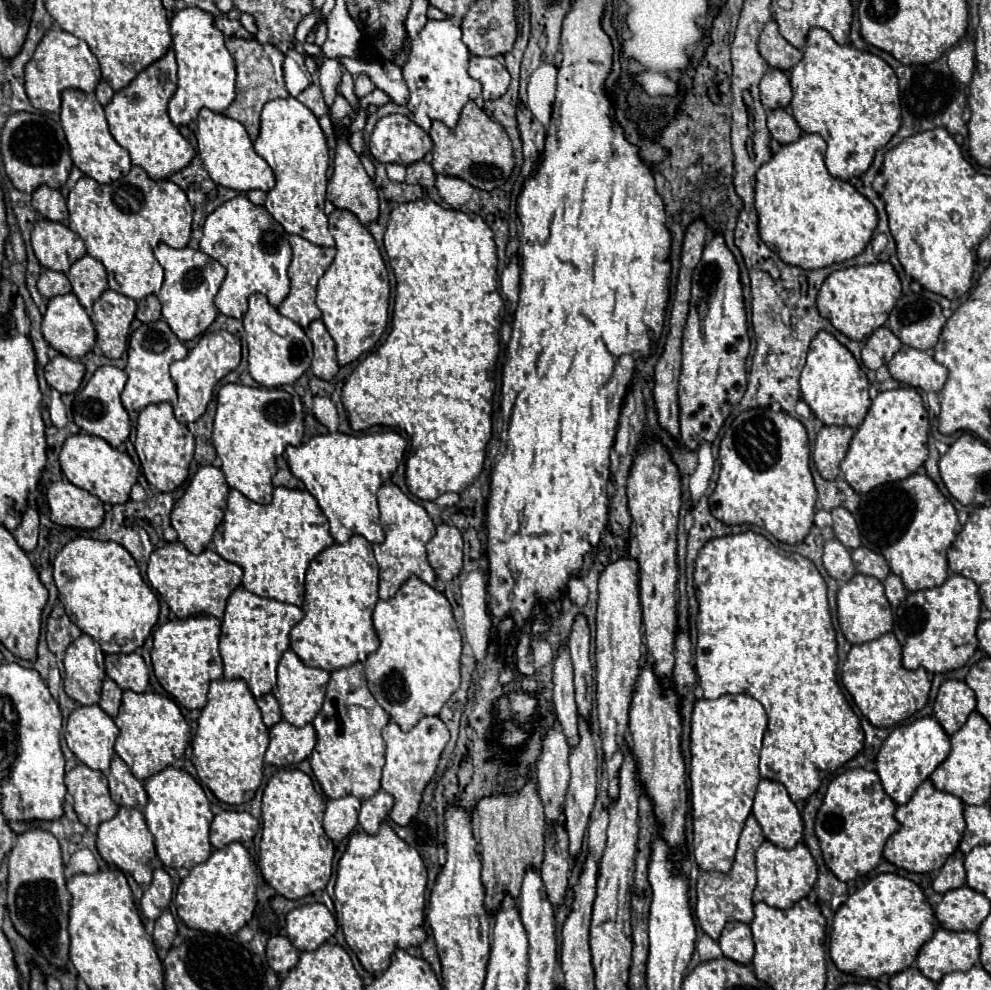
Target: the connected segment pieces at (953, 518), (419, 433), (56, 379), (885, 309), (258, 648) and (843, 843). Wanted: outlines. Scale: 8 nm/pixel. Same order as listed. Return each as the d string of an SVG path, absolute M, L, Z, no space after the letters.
M913 474L901 482L883 484L863 494L855 518L863 546L885 556L891 572L903 580L909 592L929 590L947 580L945 554L961 530L961 524L953 504L927 474Z
M415 200L415 202L405 202L399 204L391 216L389 224L385 230L385 252L389 256L395 280L397 280L397 298L395 298L395 308L393 308L393 330L387 336L385 344L381 344L377 350L369 352L353 370L349 380L343 386L343 406L347 408L349 414L349 424L355 432L369 430L371 426L393 426L399 430L405 430L405 434L411 440L411 448L407 462L405 462L405 476L407 476L407 488L413 496L421 500L437 500L439 494L443 492L461 492L465 490L483 470L485 462L485 446L492 436L492 414L493 408L491 398L493 398L493 368L495 368L497 354L499 354L499 312L503 306L503 298L499 296L499 282L497 282L497 246L493 240L493 230L487 226L487 222L473 212L461 212L453 208L443 208L441 204L429 200Z
M57 354L57 358L53 358L45 366L45 380L59 394L75 392L81 386L83 376L85 376L85 366L79 360L71 360L63 354Z
M889 262L851 266L827 276L817 296L817 310L841 334L845 334L851 340L863 342L873 330L881 328L887 322L887 316L891 308L895 308L899 296L901 296L901 282Z
M239 586L227 600L225 618L221 626L219 652L225 664L227 680L245 680L255 698L261 698L277 686L277 667L283 652L289 648L289 632L301 622L303 610L293 604L255 596Z
M853 768L839 774L827 788L825 800L817 812L815 834L823 850L825 864L843 882L869 874L883 858L883 846L891 834L899 830L893 818L895 802L883 792L877 772Z

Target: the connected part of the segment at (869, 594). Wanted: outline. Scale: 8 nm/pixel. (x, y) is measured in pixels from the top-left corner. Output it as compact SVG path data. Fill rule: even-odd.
M855 574L839 590L837 616L839 616L841 632L847 638L847 642L851 642L851 644L871 642L871 640L883 636L885 632L891 632L891 626L893 626L893 614L891 614L891 606L887 602L887 598L885 598L883 584L871 576L863 576L863 574Z

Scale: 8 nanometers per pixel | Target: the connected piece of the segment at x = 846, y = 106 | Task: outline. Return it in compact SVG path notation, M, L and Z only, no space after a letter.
M811 28L801 62L789 72L793 100L791 114L803 132L819 134L827 142L825 164L831 176L851 180L873 162L875 150L885 146L901 126L899 86L891 66L879 56L837 44L823 28Z

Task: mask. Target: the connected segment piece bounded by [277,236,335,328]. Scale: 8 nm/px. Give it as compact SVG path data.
M289 236L291 248L293 248L293 260L289 264L289 280L291 280L291 292L289 296L281 302L281 306L277 308L283 316L291 318L293 322L297 322L301 328L307 328L313 320L321 318L321 312L315 304L315 296L317 296L317 282L319 278L325 274L325 270L331 266L333 258L335 258L335 248L323 248L317 244L311 244L309 240L301 238L301 236Z

